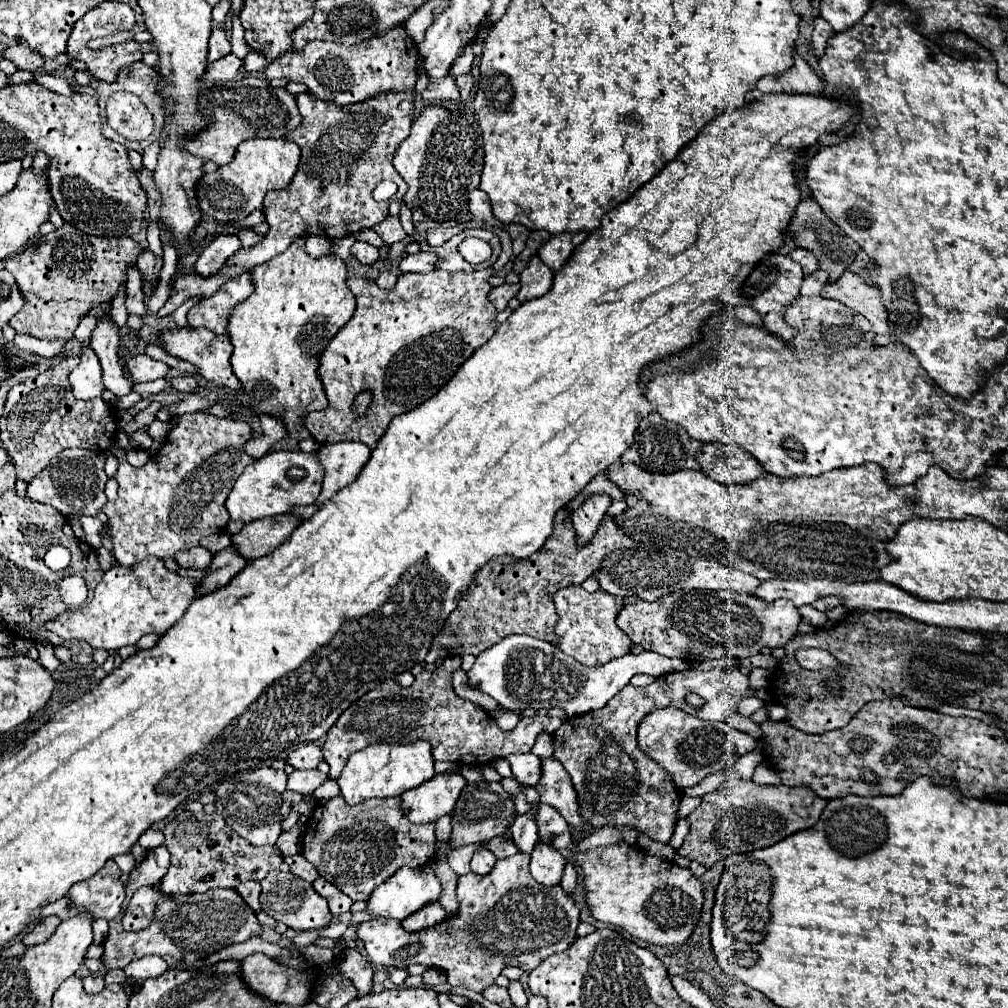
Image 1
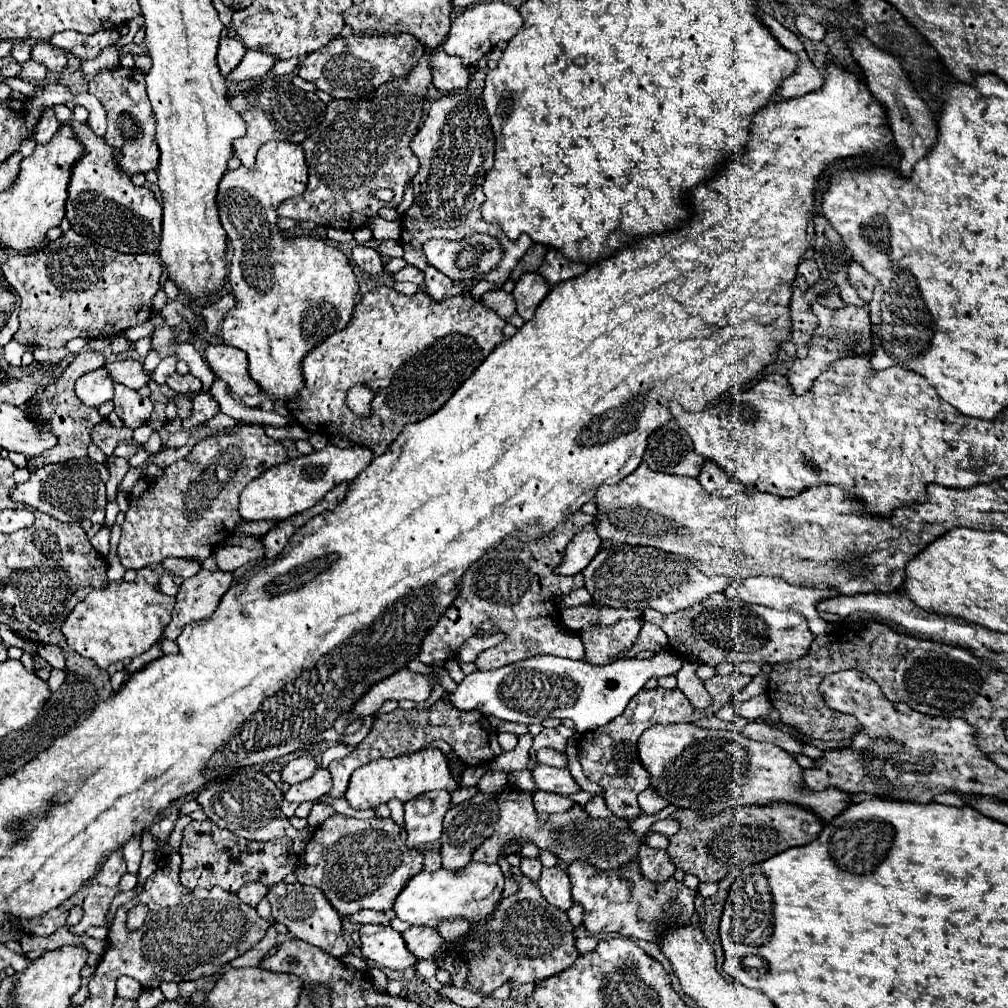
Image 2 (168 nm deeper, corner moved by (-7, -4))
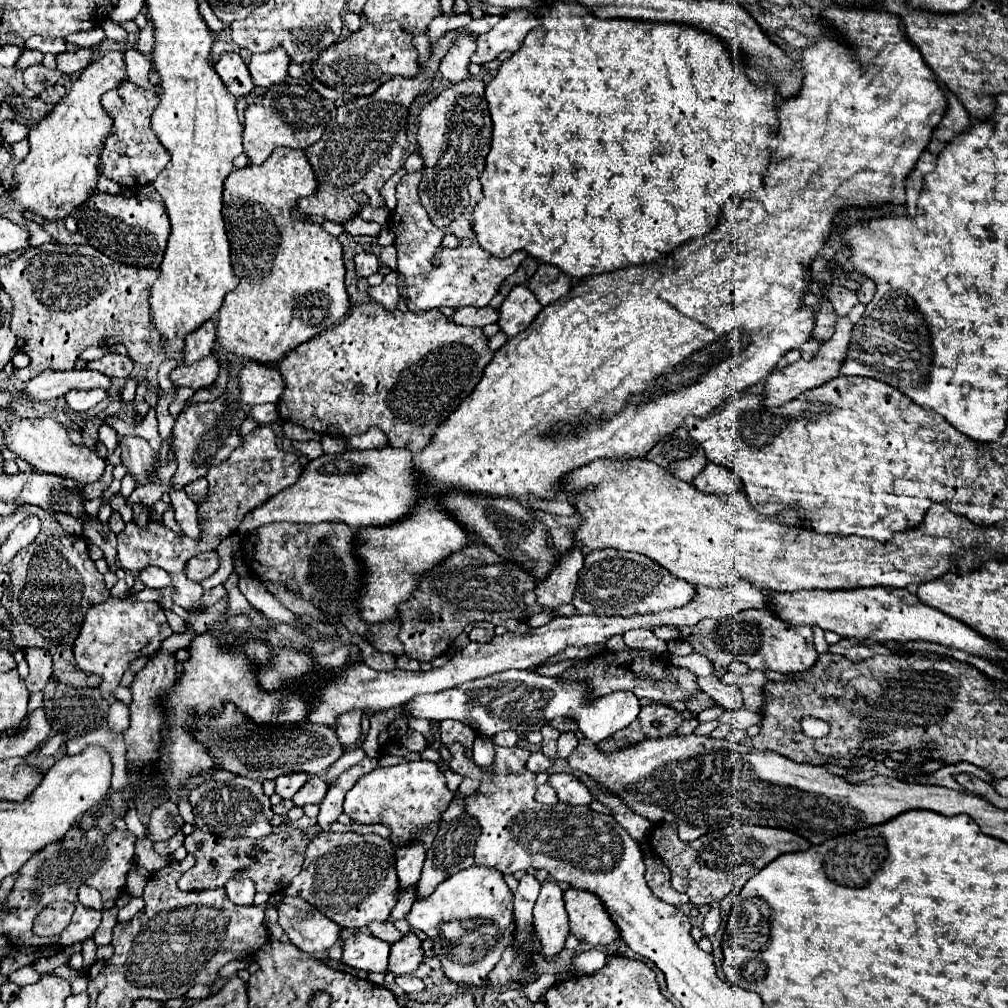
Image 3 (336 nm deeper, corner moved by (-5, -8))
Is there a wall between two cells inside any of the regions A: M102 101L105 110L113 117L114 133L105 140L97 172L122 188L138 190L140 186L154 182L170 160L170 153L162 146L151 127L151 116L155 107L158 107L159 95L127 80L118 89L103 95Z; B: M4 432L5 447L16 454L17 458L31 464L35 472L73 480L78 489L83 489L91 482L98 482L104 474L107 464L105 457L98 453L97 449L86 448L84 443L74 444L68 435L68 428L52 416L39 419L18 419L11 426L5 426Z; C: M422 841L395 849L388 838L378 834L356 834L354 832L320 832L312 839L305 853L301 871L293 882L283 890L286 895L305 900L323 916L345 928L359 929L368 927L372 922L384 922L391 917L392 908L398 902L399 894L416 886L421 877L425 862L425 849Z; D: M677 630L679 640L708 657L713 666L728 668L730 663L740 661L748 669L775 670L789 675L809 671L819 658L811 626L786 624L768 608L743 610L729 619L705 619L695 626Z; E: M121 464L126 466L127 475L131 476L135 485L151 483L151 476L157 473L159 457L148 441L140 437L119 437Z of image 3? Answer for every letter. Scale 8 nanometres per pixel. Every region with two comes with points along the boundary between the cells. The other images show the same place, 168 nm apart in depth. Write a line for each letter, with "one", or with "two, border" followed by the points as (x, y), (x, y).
A: one
B: one
C: two, border (395, 849), (393, 853), (394, 871), (397, 891), (399, 893)
D: one
E: one

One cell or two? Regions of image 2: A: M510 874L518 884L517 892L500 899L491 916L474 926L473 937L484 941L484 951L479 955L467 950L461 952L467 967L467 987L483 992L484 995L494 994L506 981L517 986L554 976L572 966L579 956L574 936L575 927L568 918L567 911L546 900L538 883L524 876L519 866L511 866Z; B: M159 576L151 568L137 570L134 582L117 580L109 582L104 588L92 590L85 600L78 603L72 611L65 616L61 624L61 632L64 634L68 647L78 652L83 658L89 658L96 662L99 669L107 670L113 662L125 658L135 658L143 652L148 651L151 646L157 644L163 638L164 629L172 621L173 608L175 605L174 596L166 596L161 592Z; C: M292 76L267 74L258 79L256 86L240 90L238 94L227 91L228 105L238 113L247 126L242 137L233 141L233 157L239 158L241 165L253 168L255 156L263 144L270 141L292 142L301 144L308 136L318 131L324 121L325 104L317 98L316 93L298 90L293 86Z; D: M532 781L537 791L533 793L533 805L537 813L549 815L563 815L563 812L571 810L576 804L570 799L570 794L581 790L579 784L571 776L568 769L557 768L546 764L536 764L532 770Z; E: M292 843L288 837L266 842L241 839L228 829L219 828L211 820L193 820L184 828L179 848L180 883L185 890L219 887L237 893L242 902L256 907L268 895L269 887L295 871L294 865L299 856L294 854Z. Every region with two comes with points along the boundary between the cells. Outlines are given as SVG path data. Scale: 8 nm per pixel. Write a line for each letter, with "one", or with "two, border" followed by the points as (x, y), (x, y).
A: one
B: one
C: one
D: two, border (537, 791), (552, 792), (569, 797)
E: two, border (268, 887), (261, 881), (252, 880), (248, 881), (236, 892)

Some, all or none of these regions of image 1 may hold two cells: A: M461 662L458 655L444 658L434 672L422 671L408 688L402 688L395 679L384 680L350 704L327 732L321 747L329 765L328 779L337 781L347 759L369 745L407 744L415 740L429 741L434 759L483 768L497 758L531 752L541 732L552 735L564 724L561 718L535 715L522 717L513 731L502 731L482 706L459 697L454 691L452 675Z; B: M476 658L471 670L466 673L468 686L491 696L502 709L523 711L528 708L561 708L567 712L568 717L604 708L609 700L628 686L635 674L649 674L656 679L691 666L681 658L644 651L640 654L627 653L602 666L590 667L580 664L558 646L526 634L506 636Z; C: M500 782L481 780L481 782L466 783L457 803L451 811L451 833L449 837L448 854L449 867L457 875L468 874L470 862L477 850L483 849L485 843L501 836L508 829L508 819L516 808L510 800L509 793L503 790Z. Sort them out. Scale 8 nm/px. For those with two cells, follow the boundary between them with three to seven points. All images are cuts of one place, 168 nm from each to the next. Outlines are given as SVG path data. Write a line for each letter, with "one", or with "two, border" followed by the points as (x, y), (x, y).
A: one
B: one
C: two, border (484, 843), (475, 842), (450, 849)

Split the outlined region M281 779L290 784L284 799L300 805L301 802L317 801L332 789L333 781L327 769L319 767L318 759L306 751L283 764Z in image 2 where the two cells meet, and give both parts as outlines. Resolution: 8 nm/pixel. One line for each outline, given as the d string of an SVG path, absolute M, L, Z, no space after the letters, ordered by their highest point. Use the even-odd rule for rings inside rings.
M306 751L297 758L289 760L288 764L283 764L283 767L281 779L290 785L295 785L312 777L319 767L319 762L317 758L310 755L310 752Z
M318 767L313 776L300 782L290 785L290 790L284 794L284 799L300 805L301 802L317 801L318 798L328 794L332 789L333 781L327 769Z

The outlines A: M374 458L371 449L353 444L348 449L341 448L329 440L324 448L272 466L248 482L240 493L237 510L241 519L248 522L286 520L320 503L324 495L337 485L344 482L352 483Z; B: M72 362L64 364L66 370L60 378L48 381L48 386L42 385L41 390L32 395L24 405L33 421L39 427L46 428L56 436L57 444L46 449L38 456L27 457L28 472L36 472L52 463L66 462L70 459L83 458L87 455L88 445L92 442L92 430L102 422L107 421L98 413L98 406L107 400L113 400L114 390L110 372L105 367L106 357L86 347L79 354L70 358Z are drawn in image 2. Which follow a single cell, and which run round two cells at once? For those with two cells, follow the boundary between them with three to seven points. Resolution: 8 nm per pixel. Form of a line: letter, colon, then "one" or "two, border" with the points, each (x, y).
A: one
B: two, border (104, 366), (101, 365), (86, 371), (74, 382), (75, 395), (84, 404), (96, 408)

